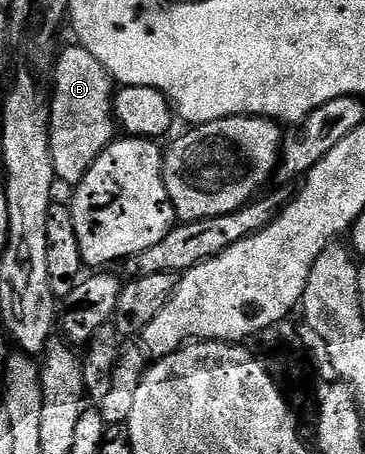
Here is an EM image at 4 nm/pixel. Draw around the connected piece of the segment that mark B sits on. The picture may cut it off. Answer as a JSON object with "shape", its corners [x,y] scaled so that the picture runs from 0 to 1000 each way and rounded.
{"shape":[[[197,99],[164,115],[153,123],[151,145],[142,150],[145,156],[145,209],[140,200],[140,229],[134,233],[134,308],[140,311],[140,355],[145,357],[145,370],[156,383],[156,394],[164,401],[192,403],[192,407],[208,407],[227,399],[227,390],[238,381],[238,372],[249,372],[249,363],[271,346],[271,337],[282,337],[299,317],[310,313],[315,300],[323,295],[326,282],[315,269],[315,256],[310,251],[310,211],[315,207],[315,178],[299,167],[299,154],[274,139],[260,126],[249,126],[249,117],[236,104],[219,99]]]}

